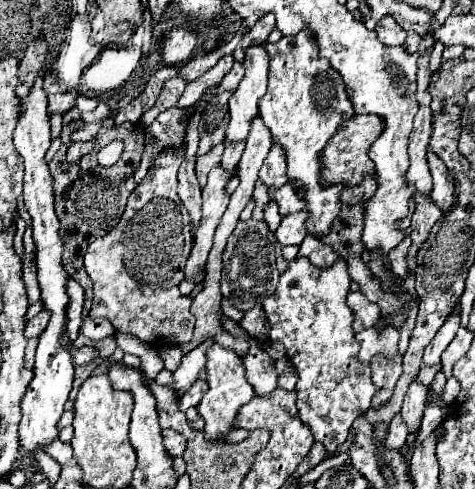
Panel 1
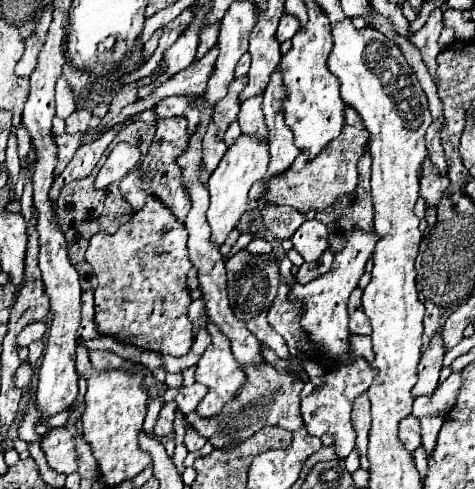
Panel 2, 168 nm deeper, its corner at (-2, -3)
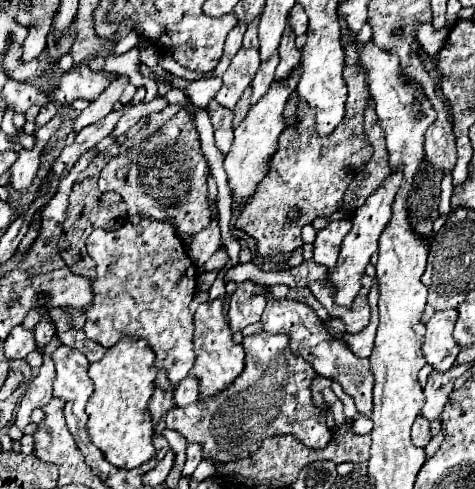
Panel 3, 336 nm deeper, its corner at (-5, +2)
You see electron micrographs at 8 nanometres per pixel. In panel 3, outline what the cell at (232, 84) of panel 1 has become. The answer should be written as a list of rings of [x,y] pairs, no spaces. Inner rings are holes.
[[[256,20],[256,24],[248,26],[248,30],[244,34],[242,48],[254,48],[254,50],[258,50],[258,20]]]

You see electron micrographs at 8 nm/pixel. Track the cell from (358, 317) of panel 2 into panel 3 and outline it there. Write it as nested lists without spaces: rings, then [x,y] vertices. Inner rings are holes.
[[[364,276],[362,278],[362,290],[356,296],[354,304],[350,310],[342,310],[342,320],[346,322],[346,328],[350,334],[356,334],[360,330],[364,330],[370,322],[370,306],[368,306],[368,292],[372,288],[372,278]]]

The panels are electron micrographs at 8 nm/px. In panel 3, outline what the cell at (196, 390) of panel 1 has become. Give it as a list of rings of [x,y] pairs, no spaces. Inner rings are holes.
[[[192,376],[184,378],[176,388],[174,388],[174,400],[178,406],[190,406],[198,402],[198,394],[200,394],[200,382]]]

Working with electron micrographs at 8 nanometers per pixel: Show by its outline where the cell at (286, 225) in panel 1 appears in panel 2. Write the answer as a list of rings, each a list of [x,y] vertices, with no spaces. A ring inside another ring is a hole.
[[[305,221],[295,231],[291,241],[307,263],[317,261],[317,257],[321,257],[321,253],[329,249],[329,229],[321,221]]]

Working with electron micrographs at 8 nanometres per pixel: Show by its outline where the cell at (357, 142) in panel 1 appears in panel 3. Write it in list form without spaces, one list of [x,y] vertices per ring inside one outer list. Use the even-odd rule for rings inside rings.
[[[344,68],[344,80],[348,86],[346,116],[340,126],[328,136],[316,136],[312,110],[304,100],[300,100],[300,128],[296,130],[296,140],[282,132],[276,156],[270,160],[268,174],[258,184],[254,196],[246,204],[246,210],[238,216],[236,228],[244,230],[258,242],[260,256],[288,254],[302,246],[300,230],[304,224],[310,224],[318,216],[330,216],[342,206],[342,196],[352,182],[352,178],[364,168],[368,156],[372,156],[372,146],[368,144],[362,124],[364,110],[368,104],[368,88],[364,84],[364,72],[360,68]],[[290,208],[300,208],[300,218],[294,222],[296,228],[290,228],[286,214]]]

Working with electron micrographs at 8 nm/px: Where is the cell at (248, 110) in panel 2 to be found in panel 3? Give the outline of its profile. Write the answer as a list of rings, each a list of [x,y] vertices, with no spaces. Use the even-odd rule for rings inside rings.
[[[278,54],[272,56],[272,60],[262,62],[260,70],[256,72],[254,80],[252,80],[252,96],[250,96],[250,104],[256,104],[270,88],[272,80],[274,80],[274,70],[278,66]]]

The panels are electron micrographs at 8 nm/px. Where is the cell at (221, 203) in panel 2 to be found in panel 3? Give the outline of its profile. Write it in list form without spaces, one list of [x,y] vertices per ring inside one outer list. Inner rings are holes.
[[[296,68],[296,76],[292,76],[292,80],[288,80],[288,84],[276,84],[274,82],[272,88],[256,102],[256,106],[250,108],[248,116],[234,130],[236,138],[234,138],[234,144],[232,144],[230,152],[224,158],[224,170],[226,170],[226,176],[228,176],[230,196],[232,196],[232,202],[234,202],[236,210],[244,208],[246,200],[252,196],[258,182],[268,172],[268,164],[270,164],[270,160],[272,160],[272,156],[276,154],[276,148],[278,148],[278,138],[284,132],[284,120],[280,120],[280,112],[284,110],[284,104],[288,100],[288,92],[292,92],[296,88],[298,78],[300,78],[300,68]]]

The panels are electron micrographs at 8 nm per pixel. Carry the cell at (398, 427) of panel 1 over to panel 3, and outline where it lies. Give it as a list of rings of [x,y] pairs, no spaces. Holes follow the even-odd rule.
[[[416,416],[414,424],[412,424],[412,442],[414,446],[424,448],[430,442],[430,422],[424,420],[424,416]]]

